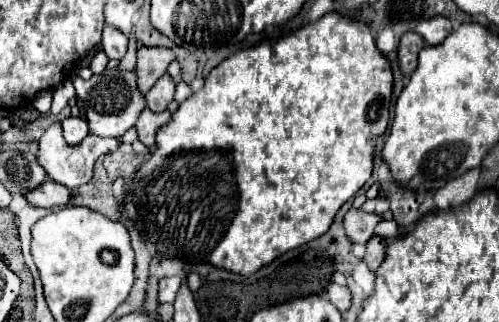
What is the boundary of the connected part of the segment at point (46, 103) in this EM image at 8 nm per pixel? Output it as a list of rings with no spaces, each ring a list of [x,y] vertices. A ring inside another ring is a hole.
[[[42,91],[38,93],[35,99],[33,98],[32,105],[40,113],[47,113],[50,111],[52,104],[52,92],[51,91]]]

